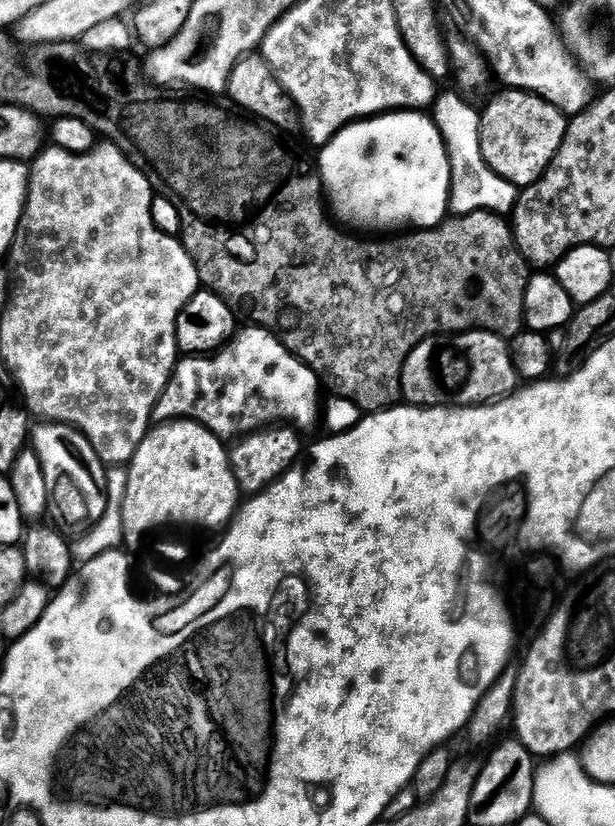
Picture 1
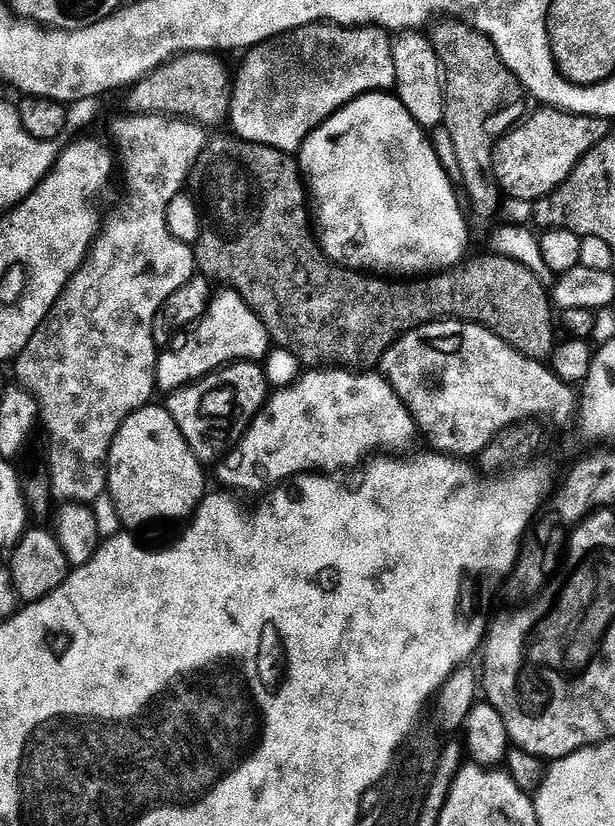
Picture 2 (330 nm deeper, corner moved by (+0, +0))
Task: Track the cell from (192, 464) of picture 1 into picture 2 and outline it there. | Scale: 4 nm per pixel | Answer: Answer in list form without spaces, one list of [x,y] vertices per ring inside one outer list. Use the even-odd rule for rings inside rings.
[[[167,407],[139,408],[118,430],[108,455],[108,487],[125,525],[191,517],[204,500],[205,465],[192,453]]]

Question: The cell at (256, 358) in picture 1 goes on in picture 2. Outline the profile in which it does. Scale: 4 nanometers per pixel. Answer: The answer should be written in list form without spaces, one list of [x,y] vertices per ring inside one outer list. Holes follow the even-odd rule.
[[[235,290],[225,291],[217,291],[213,295],[204,317],[183,337],[185,340],[181,348],[173,347],[157,355],[156,387],[161,393],[187,388],[189,384],[203,380],[211,372],[219,372],[230,364],[242,360],[260,362],[268,355],[270,337],[259,314]]]

